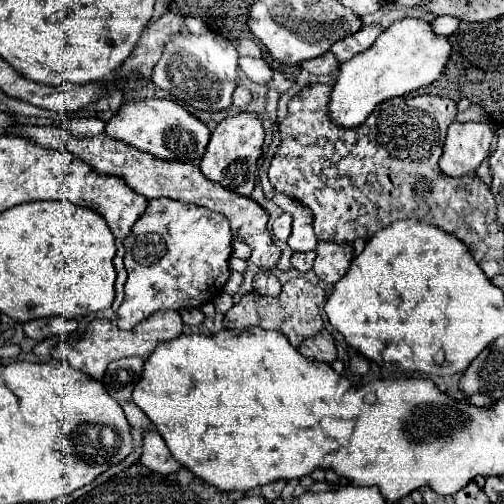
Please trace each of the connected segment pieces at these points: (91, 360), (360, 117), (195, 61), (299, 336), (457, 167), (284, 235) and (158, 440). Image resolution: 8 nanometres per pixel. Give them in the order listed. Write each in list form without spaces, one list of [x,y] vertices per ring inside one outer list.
[[[157,311],[131,331],[121,331],[111,321],[97,319],[97,321],[89,323],[83,337],[79,337],[75,343],[59,343],[57,347],[51,349],[51,355],[55,359],[67,361],[71,367],[87,373],[93,379],[103,379],[103,373],[111,361],[117,361],[123,357],[143,357],[145,359],[147,355],[153,353],[153,349],[159,343],[171,341],[175,337],[179,337],[181,333],[183,333],[183,321],[177,311]]]
[[[405,17],[385,29],[371,49],[341,65],[329,101],[329,117],[341,127],[359,127],[377,103],[431,85],[449,63],[449,37],[437,35],[429,21]]]
[[[177,33],[165,47],[163,57],[153,69],[153,83],[169,91],[177,101],[183,101],[201,111],[225,111],[233,105],[233,91],[239,85],[237,49],[221,35],[181,35]]]
[[[305,277],[289,279],[283,285],[283,291],[279,297],[265,297],[255,291],[249,291],[241,297],[239,303],[235,303],[223,319],[225,329],[247,329],[253,325],[259,325],[263,329],[273,329],[281,331],[289,343],[297,349],[305,339],[317,335],[323,329],[323,317],[321,317],[321,307],[325,305],[325,291],[319,285],[313,285]]]
[[[451,123],[439,159],[441,171],[449,177],[475,173],[485,157],[489,157],[495,127],[487,123]]]
[[[283,213],[281,217],[277,217],[275,223],[271,225],[273,237],[277,241],[287,241],[289,239],[289,233],[291,233],[291,223],[293,223],[293,217],[289,217],[289,213]]]
[[[149,429],[143,435],[143,453],[139,459],[147,469],[169,475],[175,473],[179,469],[179,463],[173,459],[173,455],[169,453],[163,437],[159,435],[157,429]]]

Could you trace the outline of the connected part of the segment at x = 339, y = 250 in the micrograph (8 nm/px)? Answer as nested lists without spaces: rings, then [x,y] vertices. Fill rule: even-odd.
[[[321,241],[315,251],[317,251],[317,259],[315,259],[313,271],[317,273],[317,277],[329,285],[337,283],[347,273],[349,265],[351,265],[353,249],[341,247],[337,243]]]

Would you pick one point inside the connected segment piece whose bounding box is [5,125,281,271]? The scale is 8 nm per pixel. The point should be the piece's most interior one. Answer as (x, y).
(147, 175)

